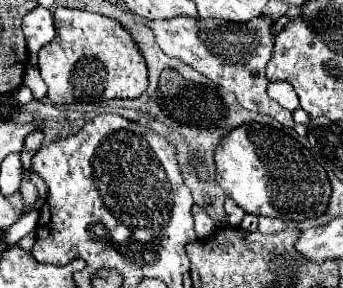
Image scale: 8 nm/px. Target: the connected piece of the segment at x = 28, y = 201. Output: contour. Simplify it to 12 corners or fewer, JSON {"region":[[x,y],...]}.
{"region":[[26,176],[20,192],[24,196],[24,212],[32,210],[32,202],[38,198],[36,186]]}

